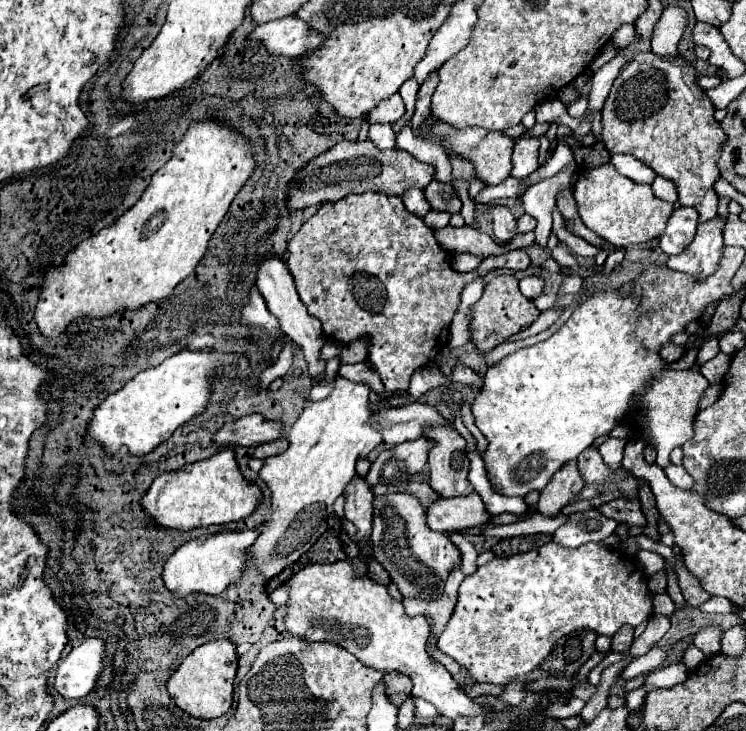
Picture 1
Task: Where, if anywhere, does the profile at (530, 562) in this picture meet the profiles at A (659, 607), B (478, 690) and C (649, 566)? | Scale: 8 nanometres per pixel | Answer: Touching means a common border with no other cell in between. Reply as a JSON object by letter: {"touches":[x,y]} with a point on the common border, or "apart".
{"A":{"touches":[652,604]},"B":{"touches":[489,682]},"C":{"touches":[639,567]}}

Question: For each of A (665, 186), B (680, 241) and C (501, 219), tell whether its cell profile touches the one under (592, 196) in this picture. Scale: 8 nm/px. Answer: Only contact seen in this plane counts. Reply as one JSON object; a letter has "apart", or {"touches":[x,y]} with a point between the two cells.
{"A":{"touches":[658,196]},"B":{"touches":[667,223]},"C":"apart"}

